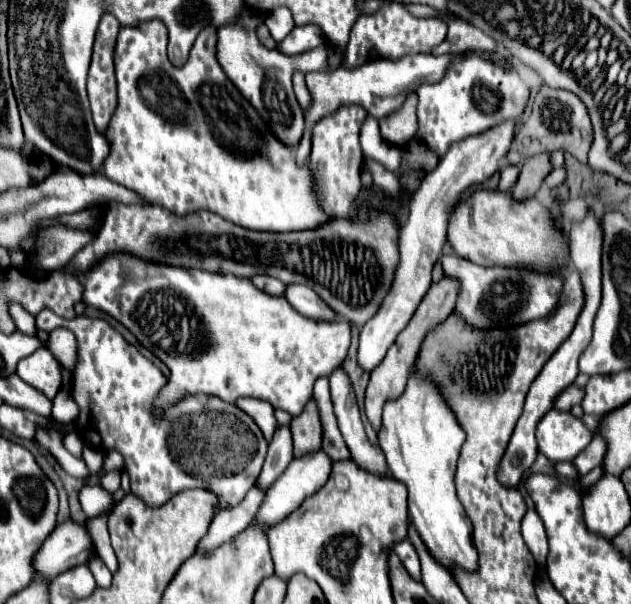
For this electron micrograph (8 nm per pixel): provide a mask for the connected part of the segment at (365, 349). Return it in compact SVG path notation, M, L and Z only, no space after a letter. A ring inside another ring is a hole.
M504 121L484 131L482 135L470 135L468 139L454 143L440 161L440 165L432 173L428 173L422 179L420 187L412 193L408 205L408 219L400 227L400 239L398 239L400 263L394 271L392 287L384 299L384 305L380 305L380 311L362 327L360 333L358 361L366 371L372 371L384 359L388 347L396 341L398 333L408 325L416 307L426 295L430 287L432 267L440 259L442 247L446 243L448 215L456 205L456 201L460 199L462 191L468 189L470 185L484 183L498 171L500 159L504 159L506 153L510 151L514 135L516 135L516 121Z

